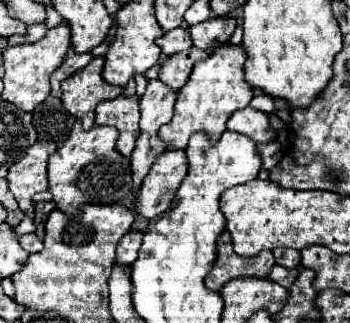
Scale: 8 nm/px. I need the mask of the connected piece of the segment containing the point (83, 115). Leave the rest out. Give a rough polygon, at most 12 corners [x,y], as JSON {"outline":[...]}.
{"outline":[[103,58],[61,84],[63,106],[87,130],[95,106],[117,98],[121,88],[105,84]]}

